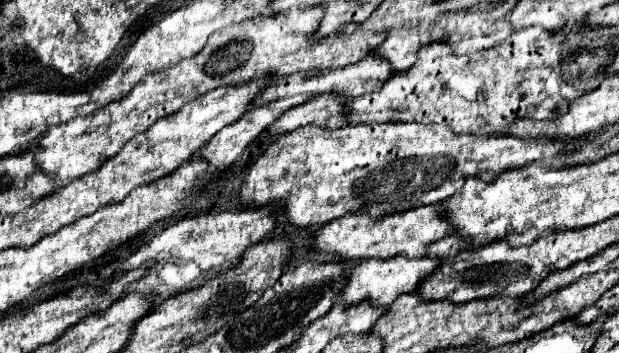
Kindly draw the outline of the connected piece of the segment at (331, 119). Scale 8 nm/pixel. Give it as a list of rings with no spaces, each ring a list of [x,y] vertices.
[[[317,96],[307,104],[287,110],[275,124],[269,126],[267,138],[281,136],[285,132],[297,130],[307,124],[317,124],[317,126],[329,128],[329,130],[347,126],[347,120],[343,116],[347,102],[349,100],[335,100],[335,96]]]

